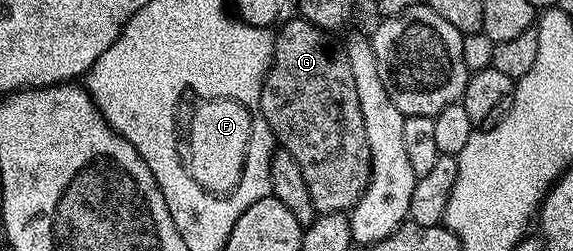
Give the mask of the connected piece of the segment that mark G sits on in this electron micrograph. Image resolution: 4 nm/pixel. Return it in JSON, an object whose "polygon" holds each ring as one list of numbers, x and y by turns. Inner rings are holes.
{"polygon":[[294,18,284,26,275,36,275,61,263,80,261,98,257,101,258,115,263,117,275,135,275,143,282,151,287,152,301,166,301,178,305,178,305,186,309,186,309,195,313,198,313,206,316,213,345,212,350,213,361,194,371,181,371,151,369,150,369,138,365,138,365,118,361,118,361,102,357,99,357,82,353,82,353,66,349,66,349,58,342,47,335,45,335,40,326,28,319,28,313,22,302,18]]}

